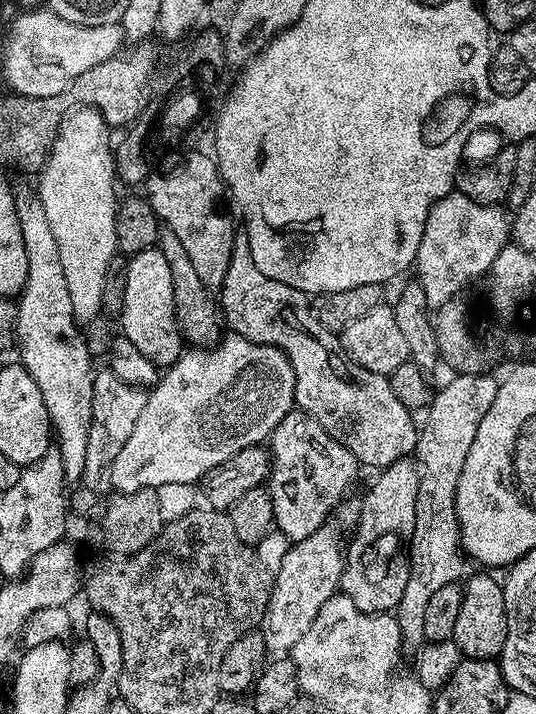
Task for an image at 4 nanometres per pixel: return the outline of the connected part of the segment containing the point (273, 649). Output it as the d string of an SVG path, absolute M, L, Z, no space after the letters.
M332 522L326 523L314 534L310 534L305 540L295 541L289 547L286 558L282 558L282 566L272 577L270 602L266 606L262 621L262 631L269 657L287 657L291 653L292 647L298 642L298 638L302 638L306 634L306 630L310 630L314 618L318 616L324 603L331 596L337 595L340 579L344 573L346 552L342 547L342 540L340 544L340 532L335 528L334 524Z

